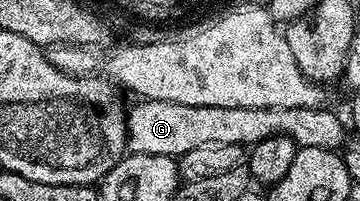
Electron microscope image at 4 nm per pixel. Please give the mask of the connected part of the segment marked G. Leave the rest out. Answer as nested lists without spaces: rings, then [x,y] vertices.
[[[144,99],[136,102],[135,108],[127,111],[127,146],[136,155],[141,153],[153,153],[154,155],[170,155],[178,157],[189,153],[189,149],[198,149],[200,145],[254,145],[265,141],[274,135],[284,135],[285,138],[293,140],[300,147],[316,147],[317,149],[329,149],[330,151],[339,151],[344,146],[343,143],[343,123],[334,115],[327,111],[326,106],[322,107],[302,107],[301,109],[241,109],[240,107],[210,107],[209,105],[177,105],[177,101],[157,101],[156,99]]]

